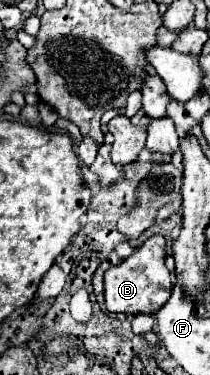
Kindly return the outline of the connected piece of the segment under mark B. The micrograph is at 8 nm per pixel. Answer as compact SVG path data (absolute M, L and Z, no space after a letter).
M149 237L131 257L105 271L105 305L109 313L155 315L171 297L171 273L165 267L165 239Z

